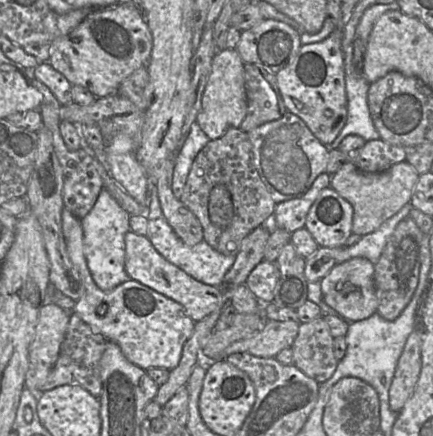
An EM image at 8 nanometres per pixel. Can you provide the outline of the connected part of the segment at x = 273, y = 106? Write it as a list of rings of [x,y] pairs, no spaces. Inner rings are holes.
[[[245,63],[244,79],[247,114],[239,129],[249,132],[267,122],[280,119],[288,112],[277,86],[276,74]]]

